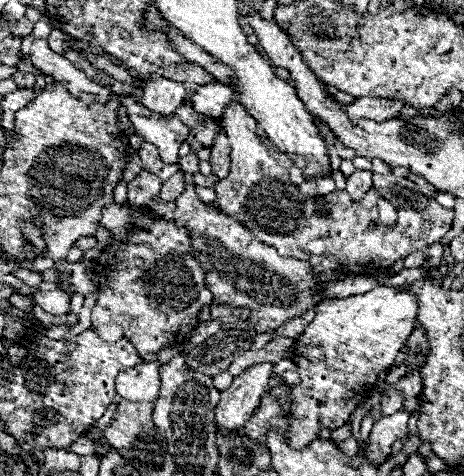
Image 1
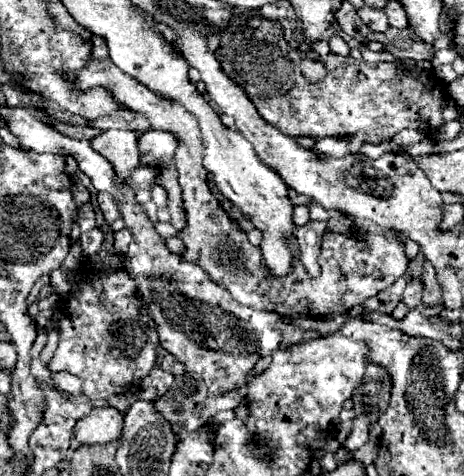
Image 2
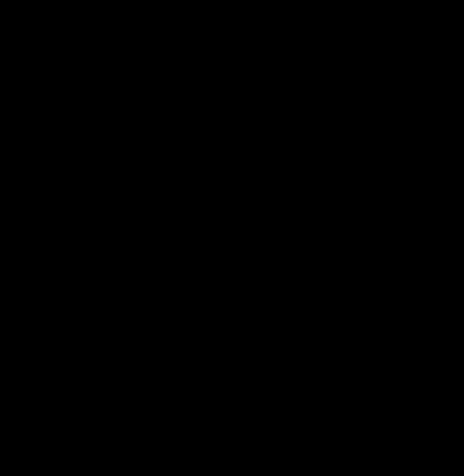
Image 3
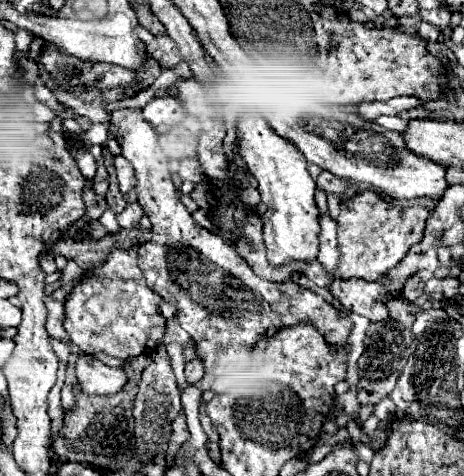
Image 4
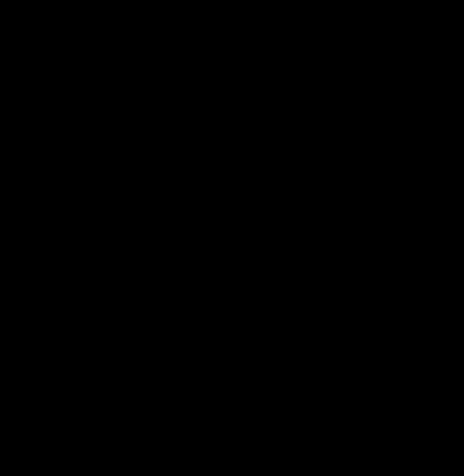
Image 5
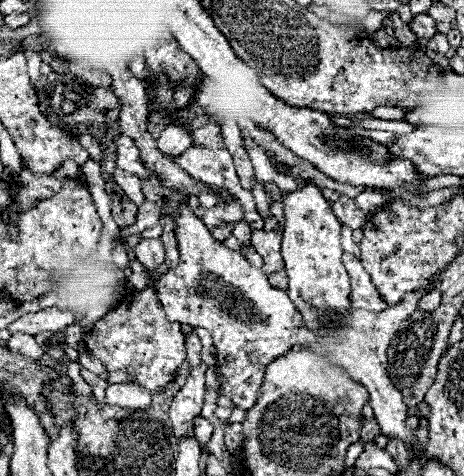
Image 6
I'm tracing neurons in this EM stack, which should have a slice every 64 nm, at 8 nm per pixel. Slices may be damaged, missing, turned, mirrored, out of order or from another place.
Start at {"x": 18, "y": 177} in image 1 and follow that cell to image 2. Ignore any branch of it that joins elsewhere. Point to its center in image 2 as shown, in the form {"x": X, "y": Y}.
{"x": 12, "y": 211}

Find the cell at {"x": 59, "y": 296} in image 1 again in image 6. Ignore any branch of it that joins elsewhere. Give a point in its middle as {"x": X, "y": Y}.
{"x": 24, "y": 344}

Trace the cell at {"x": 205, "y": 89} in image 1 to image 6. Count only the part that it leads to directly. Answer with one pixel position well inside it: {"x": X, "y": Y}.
{"x": 176, "y": 140}

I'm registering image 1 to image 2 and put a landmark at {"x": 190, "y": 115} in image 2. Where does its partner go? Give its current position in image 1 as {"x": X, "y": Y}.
{"x": 237, "y": 69}

